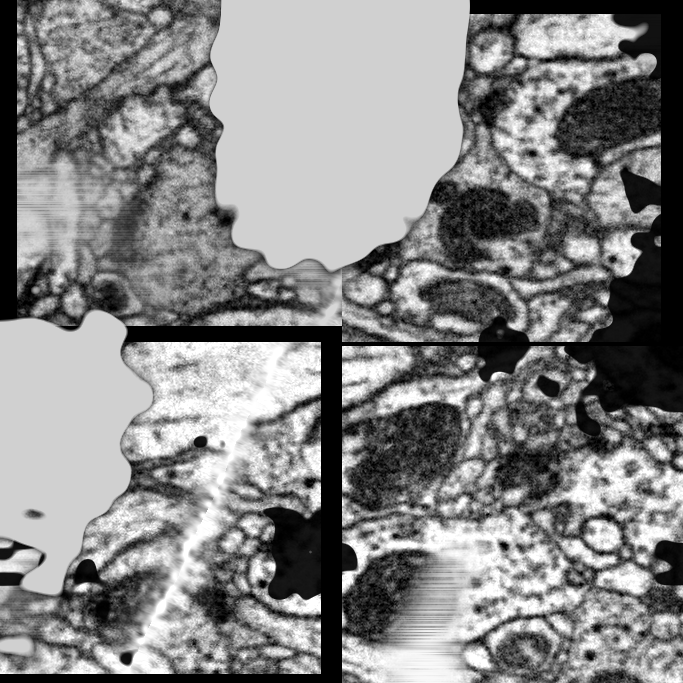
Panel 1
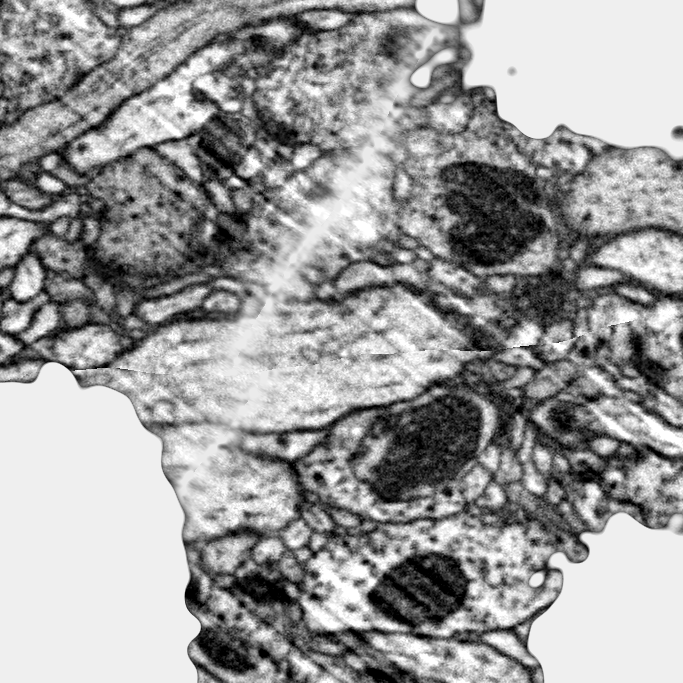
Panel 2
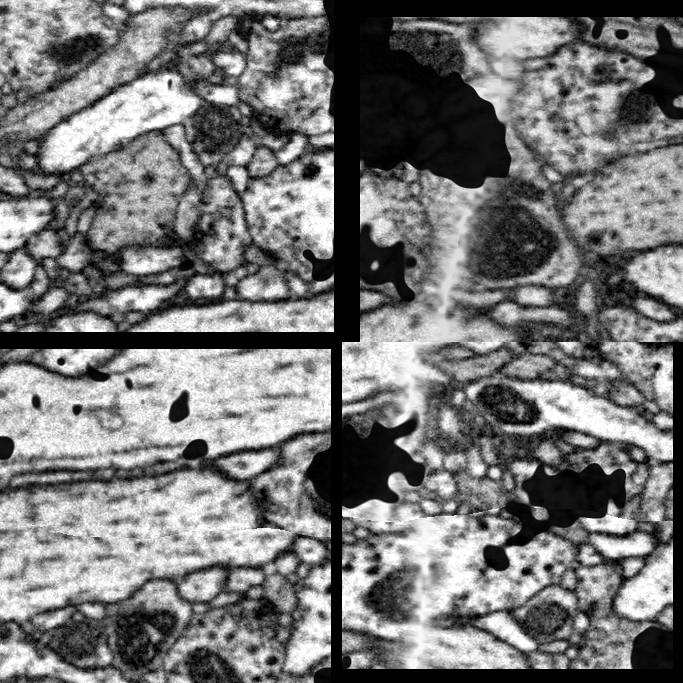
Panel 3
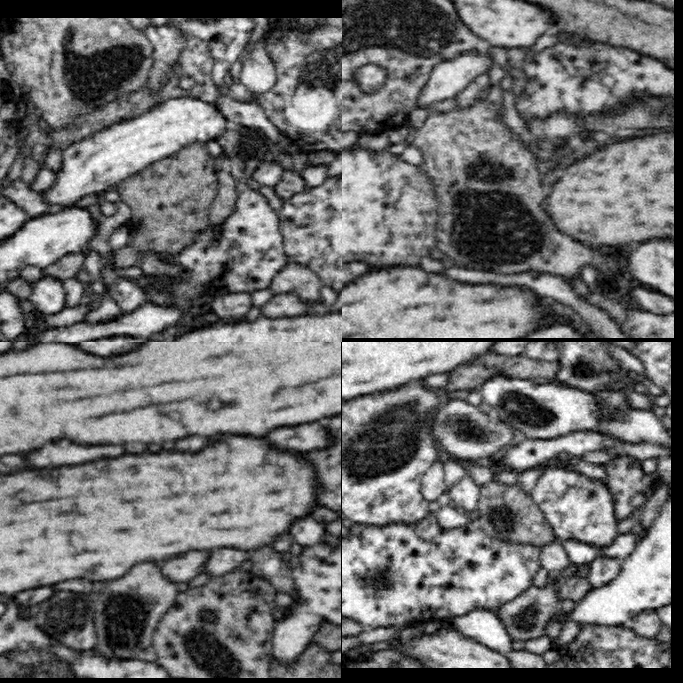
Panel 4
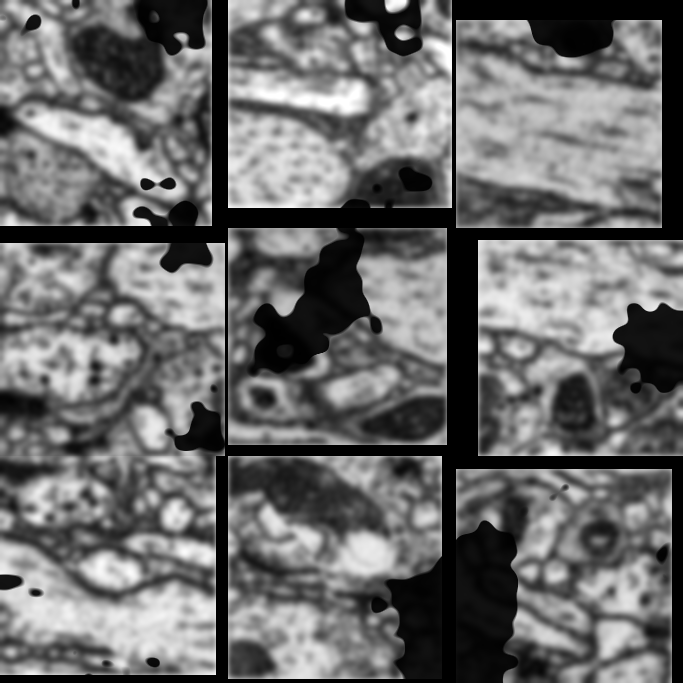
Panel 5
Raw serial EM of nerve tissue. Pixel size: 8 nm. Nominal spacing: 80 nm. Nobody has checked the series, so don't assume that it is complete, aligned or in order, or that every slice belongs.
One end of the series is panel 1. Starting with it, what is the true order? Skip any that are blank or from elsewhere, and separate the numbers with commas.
1, 2, 3, 4, 5

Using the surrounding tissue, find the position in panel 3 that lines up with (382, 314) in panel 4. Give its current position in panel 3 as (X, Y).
(386, 341)

